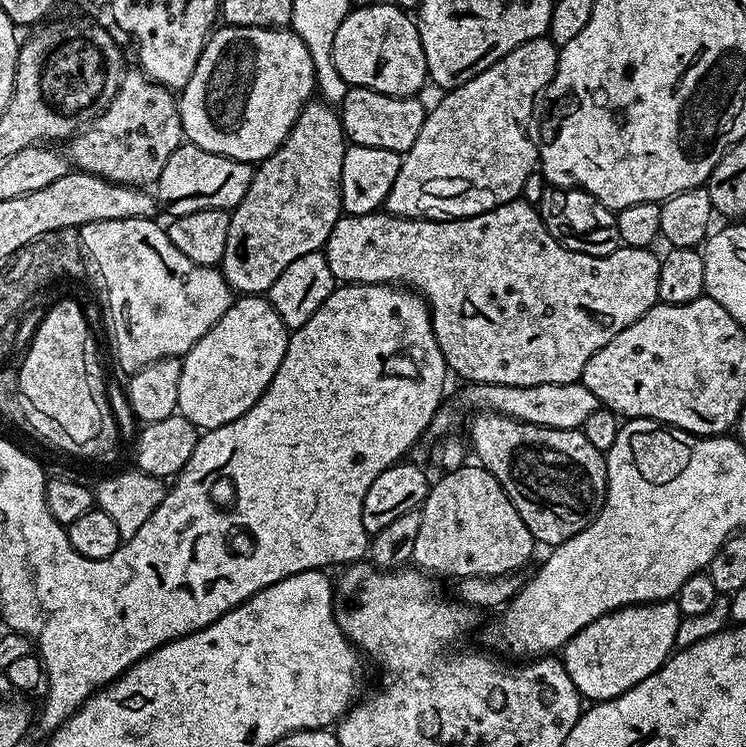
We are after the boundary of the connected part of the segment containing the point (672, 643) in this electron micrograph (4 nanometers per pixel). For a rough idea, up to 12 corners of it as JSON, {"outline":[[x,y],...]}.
{"outline":[[675,599],[630,604],[567,640],[588,702],[663,668],[682,619]]}

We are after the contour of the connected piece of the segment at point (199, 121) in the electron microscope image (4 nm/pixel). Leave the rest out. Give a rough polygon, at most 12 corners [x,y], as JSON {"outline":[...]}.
{"outline":[[220,26],[187,143],[259,162],[316,91],[296,32]]}

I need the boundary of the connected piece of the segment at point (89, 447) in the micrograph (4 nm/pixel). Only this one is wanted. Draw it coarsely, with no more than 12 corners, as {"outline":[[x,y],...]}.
{"outline":[[78,301],[41,318],[18,367],[54,447],[116,440],[96,340]]}

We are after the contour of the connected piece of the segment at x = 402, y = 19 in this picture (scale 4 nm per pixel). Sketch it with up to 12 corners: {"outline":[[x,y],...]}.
{"outline":[[396,4],[349,10],[332,57],[347,84],[416,96],[416,21]]}

